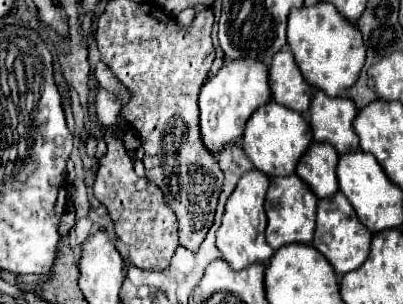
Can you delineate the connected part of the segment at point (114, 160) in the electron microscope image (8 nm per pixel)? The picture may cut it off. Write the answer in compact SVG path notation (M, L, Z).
M100 84L96 86L96 116L102 126L102 136L108 144L108 154L102 158L96 182L94 182L94 196L106 206L118 238L130 250L130 262L142 270L156 270L156 266L170 266L170 260L178 248L178 220L174 210L164 200L162 190L146 178L140 178L134 172L132 160L124 150L122 142L116 140L116 120L122 110L122 102L116 94L104 90Z

